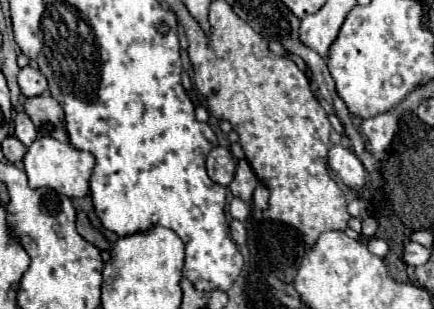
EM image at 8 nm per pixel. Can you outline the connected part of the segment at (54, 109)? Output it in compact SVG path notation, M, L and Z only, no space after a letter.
M41 94L37 98L27 98L25 112L33 120L39 136L45 136L45 130L49 136L67 142L67 130L65 130L65 112L61 110L61 104L51 94Z

